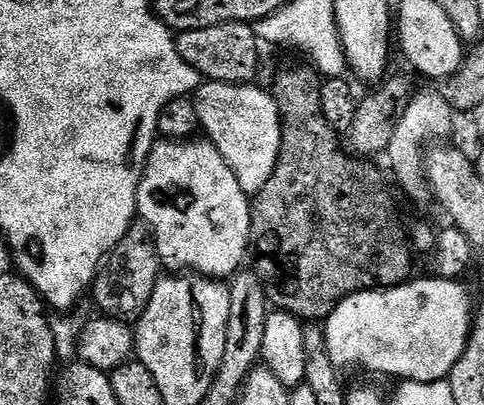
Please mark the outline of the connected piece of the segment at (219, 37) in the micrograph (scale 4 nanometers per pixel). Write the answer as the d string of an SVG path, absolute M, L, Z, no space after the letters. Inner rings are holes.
M228 22L208 26L200 30L177 33L180 58L195 68L203 78L219 84L248 84L258 72L259 40L254 33L253 24Z

